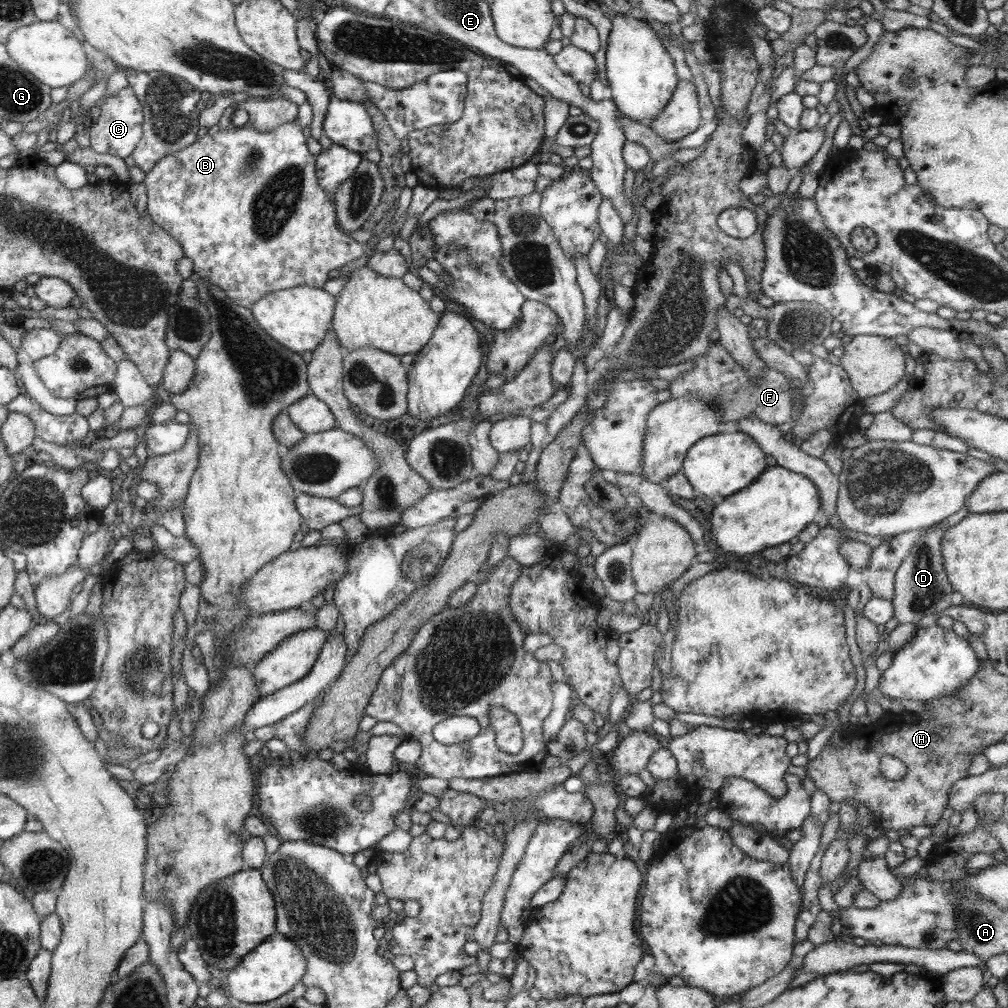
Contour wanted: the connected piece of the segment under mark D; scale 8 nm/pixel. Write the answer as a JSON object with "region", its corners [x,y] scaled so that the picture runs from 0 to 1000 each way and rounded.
{"region":[[[923,523],[921,527],[909,537],[903,545],[903,549],[891,563],[887,575],[887,593],[884,598],[887,600],[887,611],[891,614],[891,620],[899,617],[910,617],[919,609],[927,609],[942,603],[944,600],[944,589],[946,584],[940,576],[940,570],[935,561],[935,530],[938,530],[937,523]]]}

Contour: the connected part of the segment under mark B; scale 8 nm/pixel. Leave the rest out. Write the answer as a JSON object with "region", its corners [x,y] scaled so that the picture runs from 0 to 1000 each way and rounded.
{"region":[[[295,118],[288,122],[282,122],[281,125],[272,127],[271,130],[260,131],[251,127],[232,126],[232,128],[226,130],[216,130],[212,135],[202,134],[200,137],[194,138],[194,141],[188,143],[188,145],[171,150],[169,154],[163,154],[155,167],[151,167],[149,171],[145,171],[145,174],[143,174],[142,185],[146,189],[147,211],[152,216],[153,221],[158,222],[162,227],[166,227],[176,239],[179,239],[179,242],[182,242],[185,254],[191,260],[192,271],[210,279],[210,282],[221,287],[224,294],[229,295],[231,299],[234,299],[237,303],[242,303],[244,306],[248,307],[254,300],[262,296],[262,293],[270,292],[272,289],[281,289],[302,283],[319,286],[325,278],[327,268],[336,268],[339,262],[353,258],[365,251],[365,248],[369,252],[371,249],[391,247],[393,234],[390,232],[380,233],[371,245],[365,245],[335,227],[331,192],[337,185],[340,185],[341,181],[349,177],[356,166],[359,155],[355,151],[349,151],[340,145],[329,142],[326,147],[320,147],[313,156],[310,151],[306,150],[304,139],[304,133],[302,133]]]}

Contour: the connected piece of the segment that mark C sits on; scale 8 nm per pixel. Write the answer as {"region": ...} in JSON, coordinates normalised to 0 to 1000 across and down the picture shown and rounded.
{"region":[[[126,85],[116,92],[105,95],[105,100],[99,105],[99,115],[95,122],[88,127],[90,146],[98,153],[113,153],[117,157],[127,157],[133,153],[135,145],[142,137],[142,123],[145,116],[142,113],[142,104],[134,89]]]}

